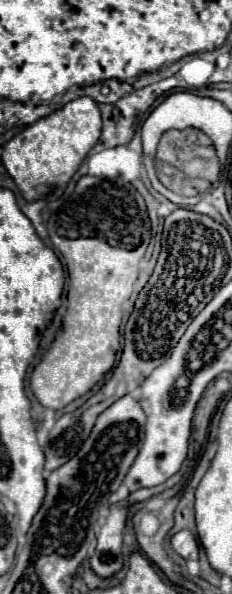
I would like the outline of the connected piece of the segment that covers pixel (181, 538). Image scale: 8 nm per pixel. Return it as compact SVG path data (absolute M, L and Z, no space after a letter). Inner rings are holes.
M183 529L179 533L175 533L171 537L171 547L177 555L181 555L183 559L197 559L199 557L199 545L197 539L193 537L193 533L189 529Z

